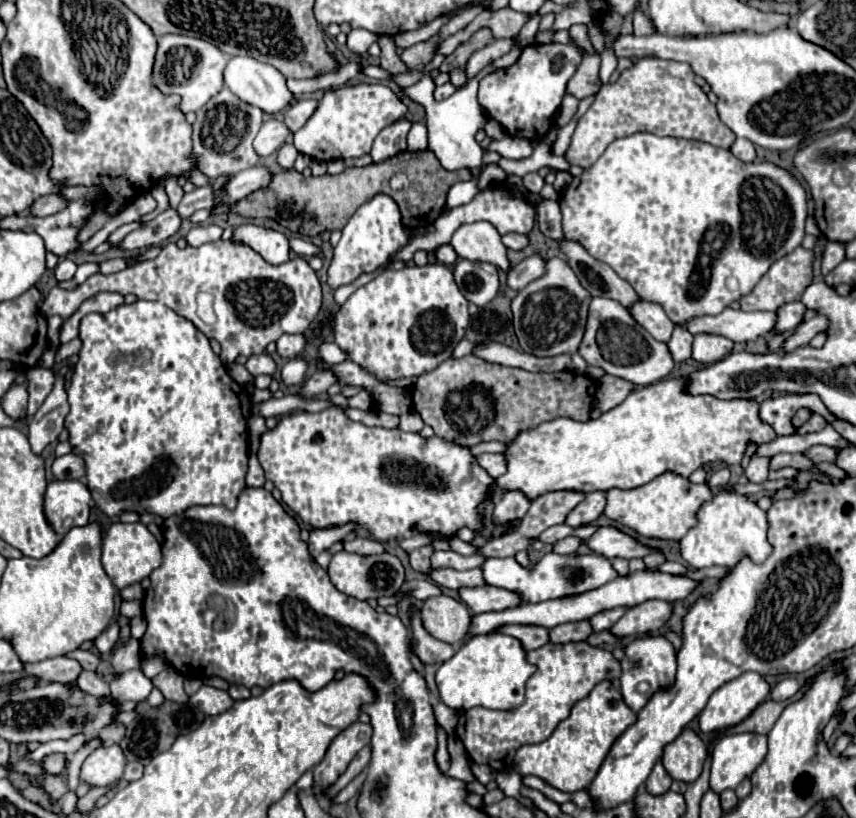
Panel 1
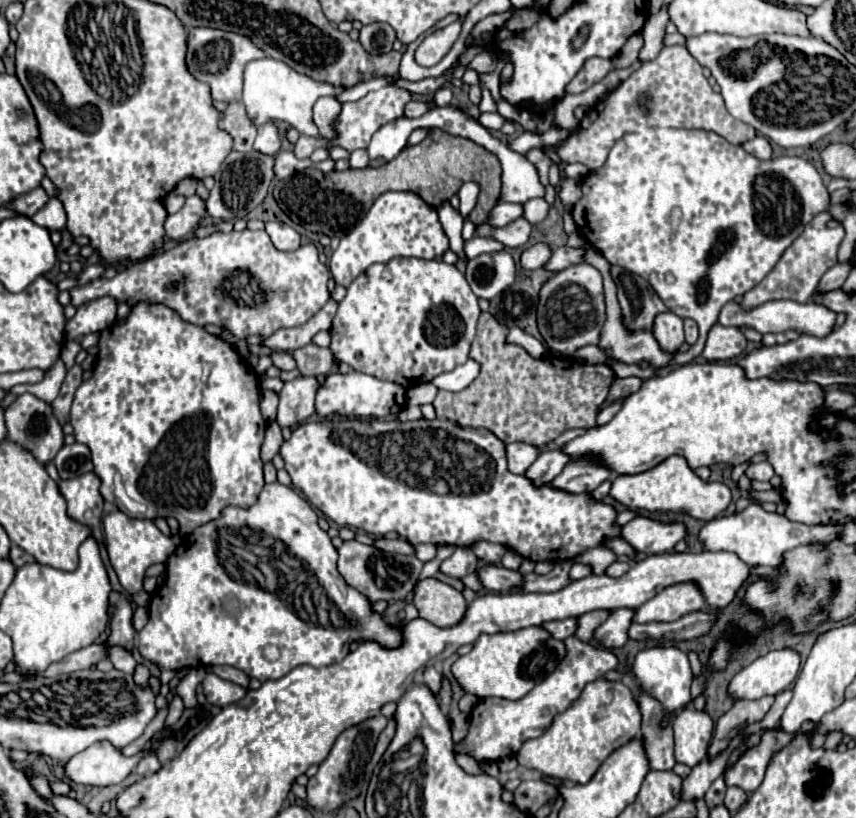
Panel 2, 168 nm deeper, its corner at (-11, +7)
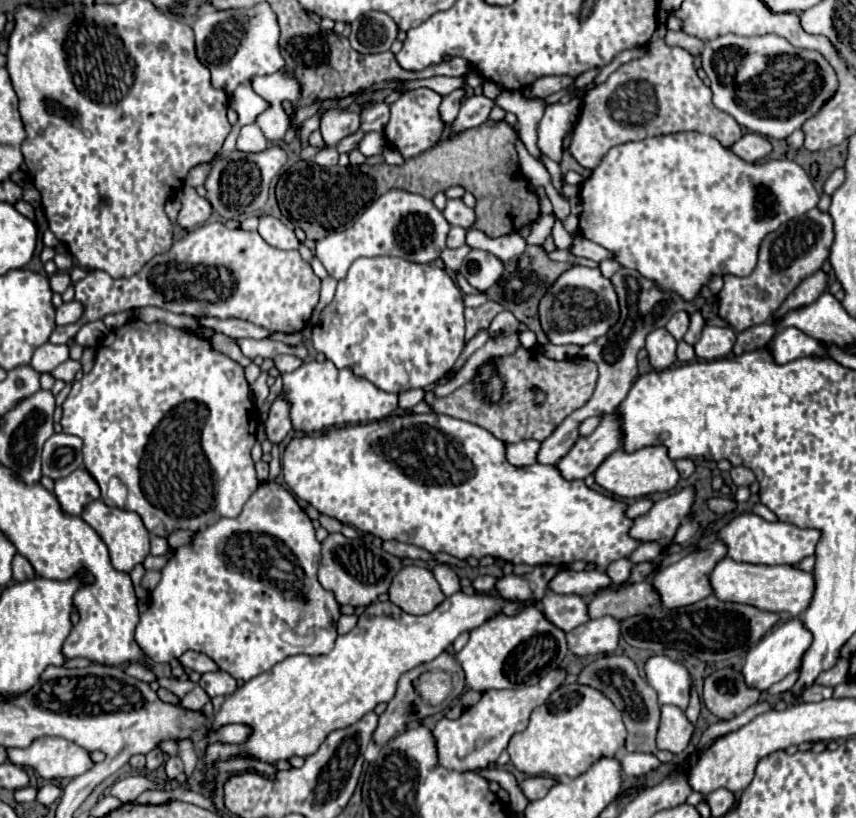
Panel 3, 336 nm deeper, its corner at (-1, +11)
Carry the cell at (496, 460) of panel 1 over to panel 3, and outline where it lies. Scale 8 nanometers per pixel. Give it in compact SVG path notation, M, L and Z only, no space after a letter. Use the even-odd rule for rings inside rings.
M522 440L516 444L506 444L506 460L512 466L528 466L536 462L540 442L538 440Z

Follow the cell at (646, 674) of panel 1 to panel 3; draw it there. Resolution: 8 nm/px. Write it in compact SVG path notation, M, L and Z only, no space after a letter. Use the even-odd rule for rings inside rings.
M650 656L644 664L644 672L646 682L656 690L662 706L672 704L686 710L692 680L688 670L680 662L668 656Z

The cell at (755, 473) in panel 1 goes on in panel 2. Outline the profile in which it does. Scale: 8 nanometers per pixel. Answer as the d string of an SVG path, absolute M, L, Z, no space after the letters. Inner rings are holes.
M758 462L758 464L750 464L744 472L750 480L770 480L774 476L774 470L768 462Z

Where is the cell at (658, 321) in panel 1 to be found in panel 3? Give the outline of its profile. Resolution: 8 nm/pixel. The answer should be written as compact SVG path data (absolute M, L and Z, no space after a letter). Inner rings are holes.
M656 328L646 336L646 350L656 370L666 370L676 362L676 340L666 328Z

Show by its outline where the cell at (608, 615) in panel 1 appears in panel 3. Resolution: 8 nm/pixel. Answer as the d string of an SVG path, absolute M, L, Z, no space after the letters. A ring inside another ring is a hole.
M602 616L580 624L568 636L568 648L578 654L612 654L620 640L620 622L612 616Z

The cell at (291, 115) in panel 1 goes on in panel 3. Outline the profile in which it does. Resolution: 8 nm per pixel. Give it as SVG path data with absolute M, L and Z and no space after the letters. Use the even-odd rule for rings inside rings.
M340 108L324 110L320 116L320 132L328 146L338 144L344 136L356 132L360 126L360 114Z

